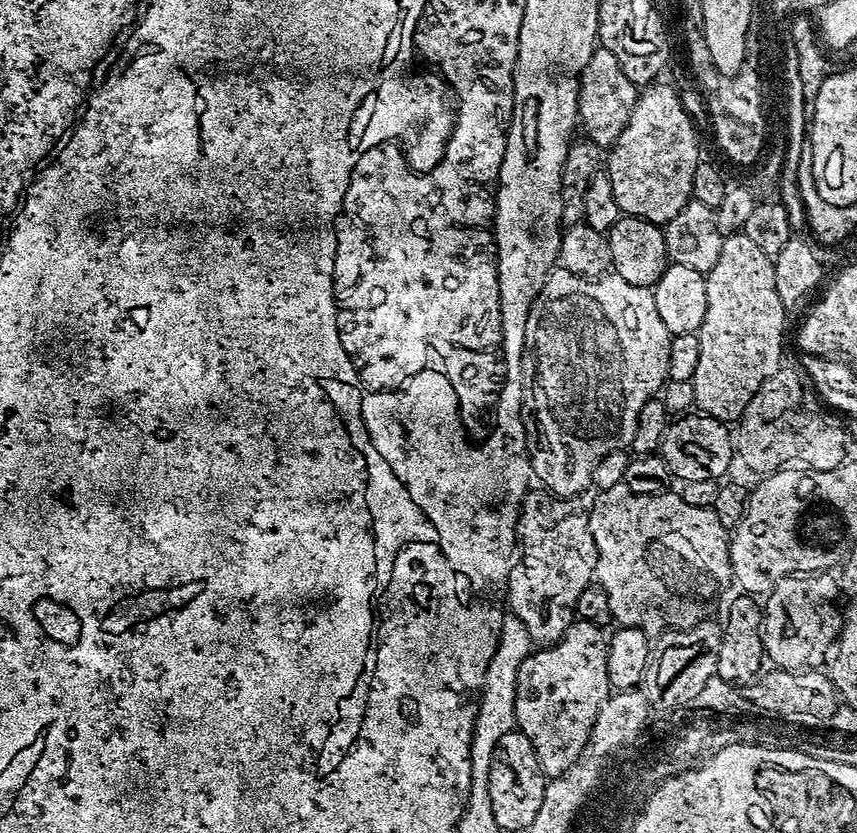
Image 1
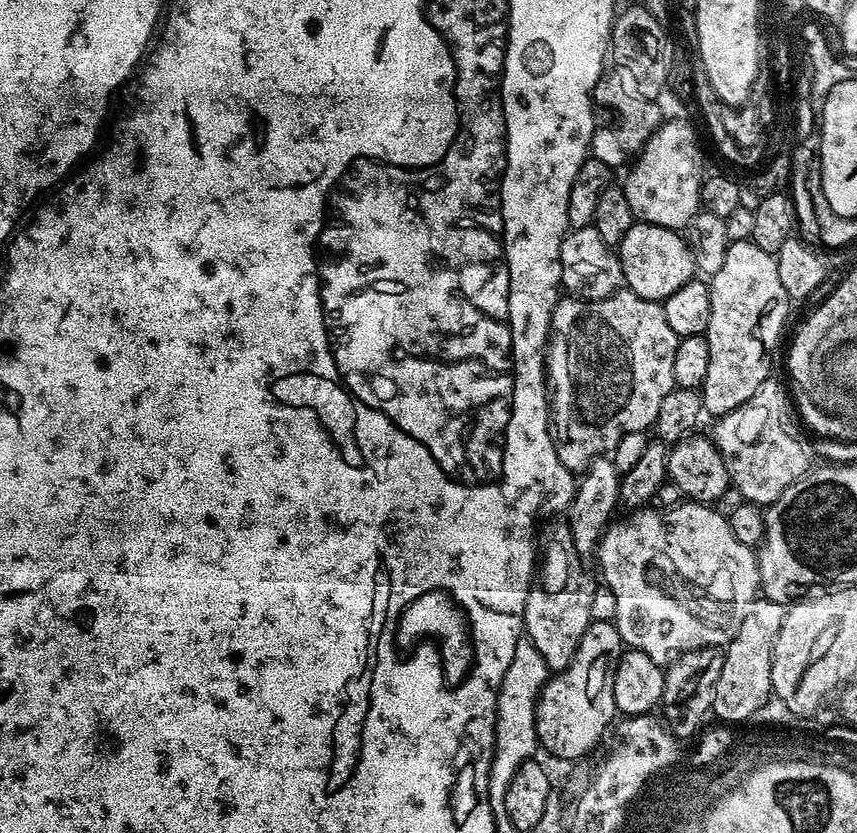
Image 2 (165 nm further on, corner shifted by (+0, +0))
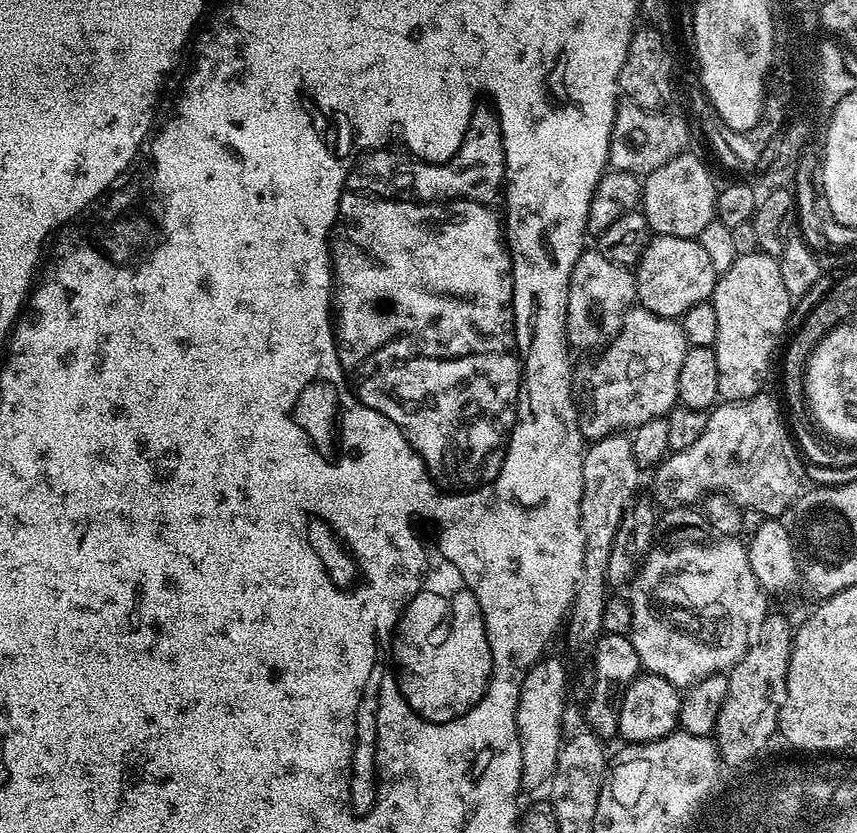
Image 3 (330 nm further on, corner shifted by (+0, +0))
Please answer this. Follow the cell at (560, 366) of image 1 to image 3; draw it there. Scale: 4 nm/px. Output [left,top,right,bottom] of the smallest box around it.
[575,306,689,441]

